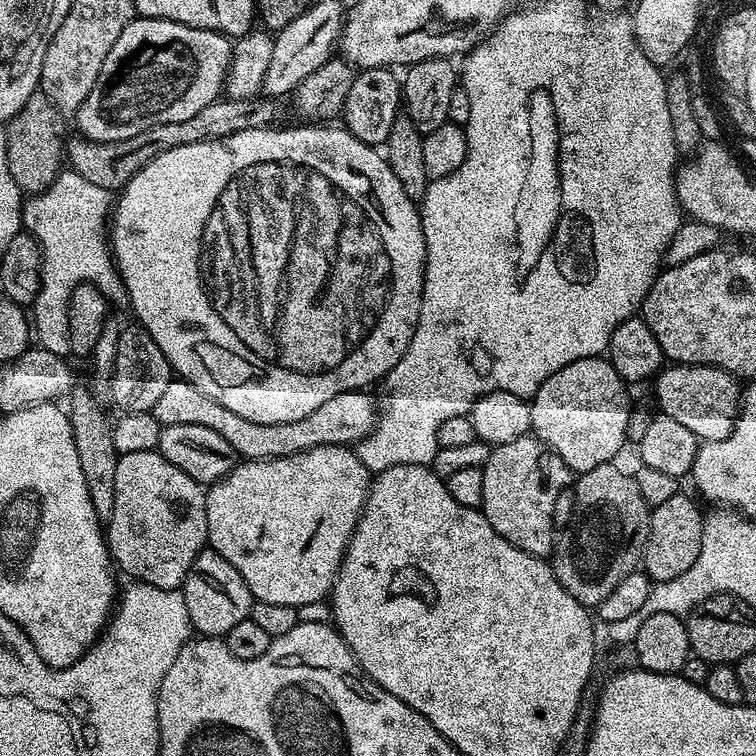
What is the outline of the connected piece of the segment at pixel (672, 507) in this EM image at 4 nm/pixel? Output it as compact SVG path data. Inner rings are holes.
M680 490L676 491L674 498L662 502L662 506L651 509L648 537L642 557L643 571L647 572L651 580L657 584L670 582L678 578L678 574L686 574L686 570L694 566L698 550L702 550L705 519L705 513L700 513L699 506Z

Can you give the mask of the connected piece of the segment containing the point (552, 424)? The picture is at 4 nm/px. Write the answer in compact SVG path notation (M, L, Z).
M603 355L570 362L570 366L562 366L558 374L550 374L531 397L532 432L566 462L573 474L613 463L620 447L628 440L626 422L630 399L627 391L624 379L614 370L612 361Z

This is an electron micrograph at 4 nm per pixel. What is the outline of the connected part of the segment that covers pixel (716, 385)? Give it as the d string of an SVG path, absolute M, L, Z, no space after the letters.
M676 364L663 369L655 377L656 404L661 413L686 426L701 442L721 440L734 430L740 414L742 384L732 373L702 364Z

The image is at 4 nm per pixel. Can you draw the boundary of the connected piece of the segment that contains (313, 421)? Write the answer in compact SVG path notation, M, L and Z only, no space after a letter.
M173 378L158 402L154 402L151 413L162 426L206 426L206 430L214 430L214 434L226 438L237 457L244 460L273 460L302 454L318 446L355 446L365 440L374 427L374 408L372 412L372 400L368 394L364 390L338 394L330 398L330 402L322 402L318 410L306 414L306 418L298 418L298 422L267 424L250 422L250 418L242 418L234 414L234 410L226 410L222 402L214 402L208 394L202 394L202 390L190 382Z

